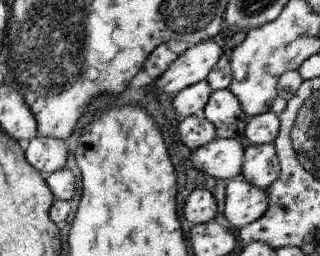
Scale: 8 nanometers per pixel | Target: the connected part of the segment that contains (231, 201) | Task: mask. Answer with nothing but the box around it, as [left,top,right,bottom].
[225,175,268,229]

